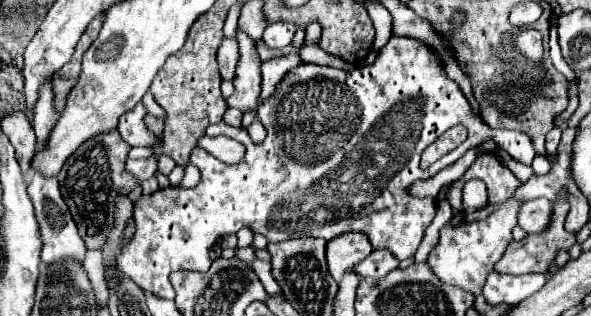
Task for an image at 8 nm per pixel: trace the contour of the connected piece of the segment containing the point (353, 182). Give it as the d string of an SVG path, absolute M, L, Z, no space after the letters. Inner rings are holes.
M391 37L379 51L375 63L357 67L353 71L301 63L277 83L275 93L265 103L265 111L267 113L263 113L261 103L259 119L267 129L267 137L261 145L247 147L245 157L239 163L227 165L197 147L189 157L190 163L203 175L195 189L167 187L137 199L135 237L121 253L117 269L131 277L143 291L149 291L161 299L173 299L175 293L169 283L169 275L181 269L207 271L211 267L211 247L221 237L237 233L241 227L249 227L253 233L265 235L271 243L293 237L323 237L329 241L339 233L361 231L369 237L375 249L387 249L399 261L403 261L415 255L425 237L425 229L431 225L437 213L435 199L415 199L407 193L411 183L417 179L427 179L452 165L465 155L467 149L481 145L485 139L493 139L503 151L523 165L531 165L535 157L531 139L525 133L489 129L481 117L471 111L471 105L459 85L447 77L439 53L419 39ZM453 125L465 125L469 131L467 141L458 147L458 156L448 156L440 166L435 164L427 170L421 169L419 159L423 149Z

